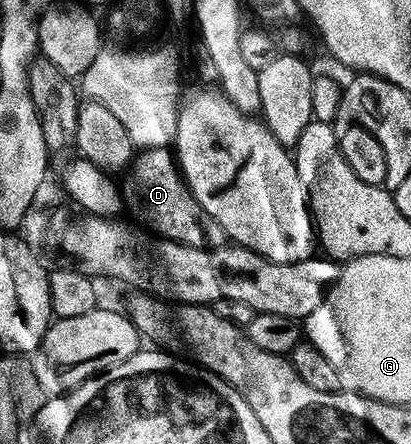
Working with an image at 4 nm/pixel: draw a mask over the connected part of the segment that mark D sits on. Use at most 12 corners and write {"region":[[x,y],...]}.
{"region":[[169,147],[129,164],[124,202],[160,238],[216,249],[195,201]]}

